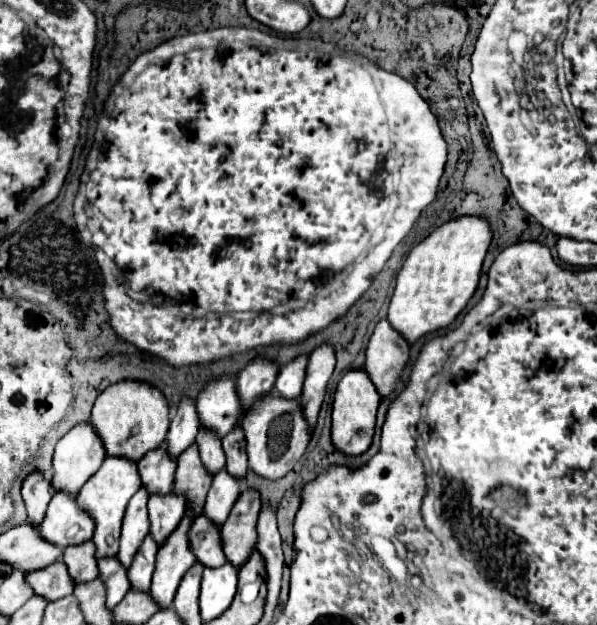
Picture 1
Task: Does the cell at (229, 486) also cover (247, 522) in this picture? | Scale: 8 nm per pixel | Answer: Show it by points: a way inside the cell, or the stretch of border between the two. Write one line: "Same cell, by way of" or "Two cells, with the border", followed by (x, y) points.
Two cells, with the border (221, 527), (229, 517), (230, 511), (239, 499), (244, 487)

